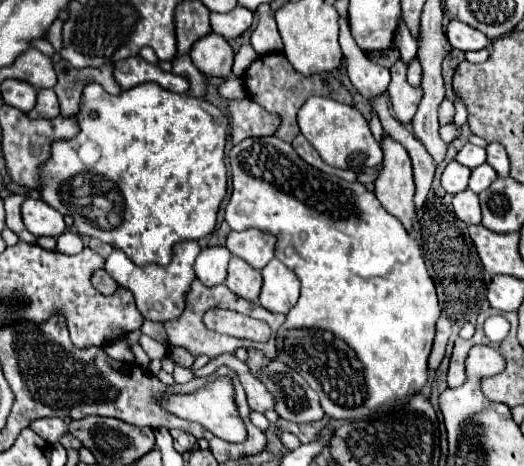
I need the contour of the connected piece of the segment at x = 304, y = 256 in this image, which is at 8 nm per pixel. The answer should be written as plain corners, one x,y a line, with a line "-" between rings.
263,136
263,138
247,138
233,146
229,152
229,164
233,174
233,196
225,208
225,220
231,226
231,230
247,230
247,228
259,228
263,232
269,232
277,236
277,248
275,256
289,266
297,278
301,280
301,296
299,302
287,312
285,324
277,332
277,358
295,372
299,372
307,384
317,392
321,400
321,408
329,418
335,420
359,420
373,410
377,410
385,402
403,400
409,396
415,396
427,382
427,358
433,348
435,338
435,324
441,316
441,308
435,294
435,284
425,268
425,262
421,258
421,250
417,242
411,238
411,234
403,228
403,224
391,216
375,198
373,192
369,192
359,182
345,182
337,176
329,176
325,172
319,172
317,168
309,166
305,160
299,158
299,154
293,150
291,144
279,140
277,136

